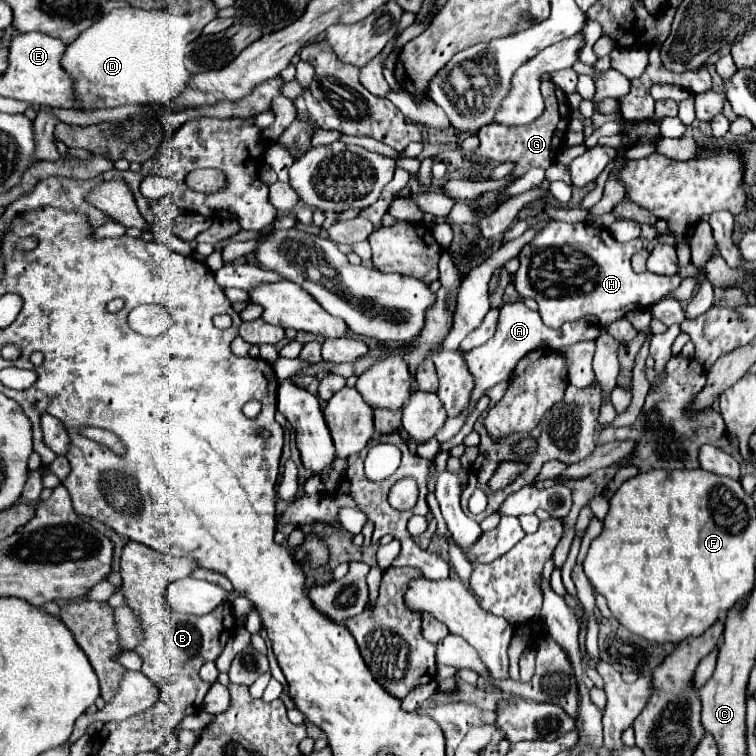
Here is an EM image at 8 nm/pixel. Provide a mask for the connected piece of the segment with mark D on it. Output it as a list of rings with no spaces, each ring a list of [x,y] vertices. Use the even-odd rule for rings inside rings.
[[[119,8],[81,32],[61,58],[73,76],[81,104],[89,110],[115,108],[123,104],[171,104],[189,80],[183,64],[185,48],[193,42],[191,14],[169,14],[167,10]]]

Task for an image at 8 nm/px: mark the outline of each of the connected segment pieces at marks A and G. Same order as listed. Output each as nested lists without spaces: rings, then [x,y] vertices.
[[[515,302],[515,304],[505,304],[501,308],[501,316],[499,316],[499,326],[497,326],[497,332],[495,336],[485,342],[485,346],[479,346],[479,348],[473,348],[471,352],[465,354],[465,360],[469,364],[469,370],[471,374],[475,376],[475,390],[473,390],[473,396],[471,396],[471,404],[469,408],[459,416],[459,418],[451,418],[443,424],[443,428],[437,432],[437,440],[449,440],[453,438],[459,428],[463,426],[465,422],[465,416],[473,410],[475,402],[483,396],[483,392],[503,380],[509,380],[513,368],[517,366],[517,362],[531,350],[537,350],[541,346],[549,346],[551,350],[559,350],[559,348],[565,348],[565,346],[571,346],[571,344],[577,344],[577,342],[583,342],[583,340],[597,340],[599,338],[599,328],[595,324],[585,324],[581,320],[577,322],[569,322],[569,324],[563,324],[561,328],[553,330],[549,326],[543,324],[539,312],[535,310],[529,310],[523,302]]]
[[[543,80],[541,94],[545,98],[545,112],[537,120],[533,120],[531,124],[525,124],[525,126],[489,124],[489,126],[481,128],[481,132],[479,132],[481,146],[475,150],[475,154],[497,160],[497,162],[509,162],[509,160],[517,162],[517,168],[513,170],[513,174],[517,178],[521,174],[525,174],[529,168],[539,168],[539,166],[549,168],[555,162],[555,156],[557,156],[561,142],[565,138],[565,132],[567,132],[569,106],[565,100],[565,92],[555,82]]]

